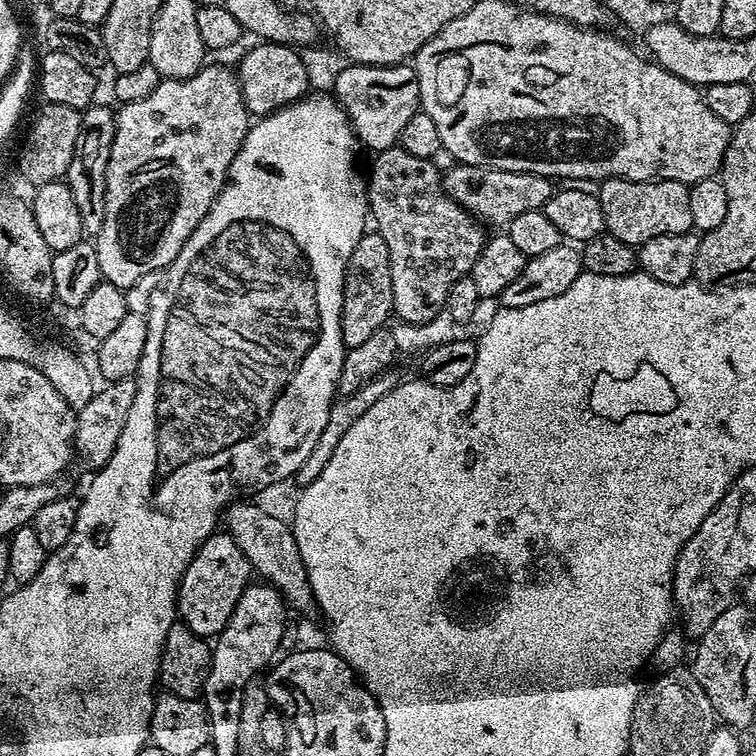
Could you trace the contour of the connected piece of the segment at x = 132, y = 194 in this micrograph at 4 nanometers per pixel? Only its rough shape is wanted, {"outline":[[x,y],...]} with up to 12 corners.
{"outline":[[220,64],[115,113],[100,274],[178,258],[246,138]]}

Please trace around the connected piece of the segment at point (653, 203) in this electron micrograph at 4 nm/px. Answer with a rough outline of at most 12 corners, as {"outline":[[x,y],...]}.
{"outline":[[601,180],[607,235],[693,231],[689,185]]}

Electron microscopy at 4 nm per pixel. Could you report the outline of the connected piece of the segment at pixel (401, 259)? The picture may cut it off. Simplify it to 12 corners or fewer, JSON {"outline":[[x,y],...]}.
{"outline":[[398,146],[366,176],[395,319],[431,325],[485,229]]}

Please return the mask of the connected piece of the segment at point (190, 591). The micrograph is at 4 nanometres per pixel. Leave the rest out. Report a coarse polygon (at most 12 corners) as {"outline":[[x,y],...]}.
{"outline":[[227,531],[213,532],[180,580],[179,619],[219,636],[249,583]]}

